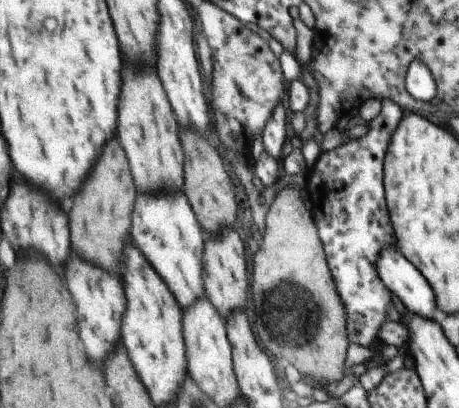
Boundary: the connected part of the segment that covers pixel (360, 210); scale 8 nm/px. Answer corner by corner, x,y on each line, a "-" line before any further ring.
381,100
381,112
375,120
367,122
365,126
369,126
369,132
365,136
361,136
359,140
351,140
335,150
327,150
321,152
317,162
313,164
313,168
305,168
305,190
307,196
311,200
311,212
315,212
315,224
317,224
317,232
321,234
321,242
325,246
327,258
329,258
329,272
333,272
333,280
337,286
337,292
341,296
341,302
345,304
345,312
347,312
347,334
349,334
349,342
359,344
369,348
379,334
381,324
387,318
393,318
393,304
391,304
391,292
385,288
385,284
379,278
377,272
377,258
381,254
381,250
395,246
395,232
389,224
389,216
387,216
387,206
383,200
383,156
387,150
387,144
395,132
397,122
401,122
403,118
403,108
399,104
395,104
393,100

